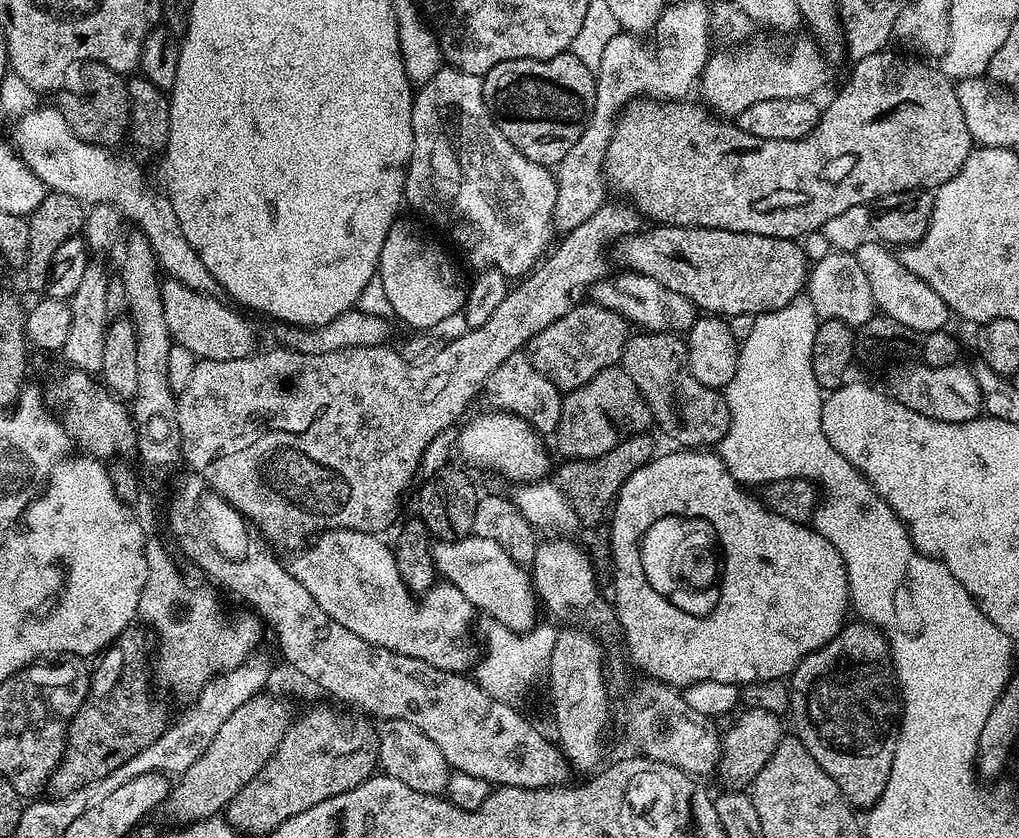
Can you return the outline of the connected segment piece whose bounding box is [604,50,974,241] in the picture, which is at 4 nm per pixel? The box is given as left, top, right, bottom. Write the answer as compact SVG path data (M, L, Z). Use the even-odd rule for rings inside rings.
M893 50L875 52L866 58L855 61L852 68L852 84L848 84L832 101L823 105L820 121L815 130L800 140L771 140L770 138L754 138L754 134L746 134L732 122L721 122L713 118L699 103L689 102L657 102L652 98L640 98L628 105L617 119L612 129L610 146L604 159L604 179L607 187L617 192L617 197L631 204L645 221L656 226L674 228L725 228L735 232L762 234L766 238L782 238L783 240L799 241L809 232L819 232L826 222L836 218L838 214L852 206L871 205L881 197L894 195L896 192L914 191L916 189L935 190L946 183L954 174L964 169L966 158L972 152L974 141L970 130L966 130L966 118L962 118L962 106L958 102L953 81L941 74L939 67L932 68L923 59L912 54L899 56Z

